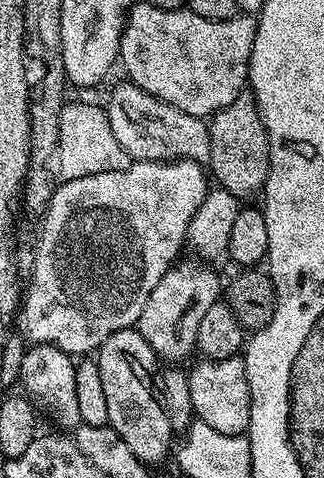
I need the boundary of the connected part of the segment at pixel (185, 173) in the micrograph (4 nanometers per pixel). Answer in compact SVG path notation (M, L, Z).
M134 161L120 171L62 181L40 219L42 234L38 249L33 250L34 266L28 270L30 286L25 286L20 304L21 336L30 345L54 345L71 355L90 355L108 335L137 326L152 287L179 260L178 252L187 244L189 224L208 192L206 181L207 170L196 161Z

